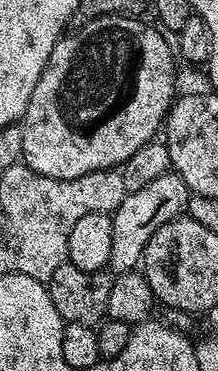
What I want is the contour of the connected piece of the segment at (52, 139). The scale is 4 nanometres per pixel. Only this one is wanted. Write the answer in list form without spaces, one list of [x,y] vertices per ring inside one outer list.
[[[103,16],[60,37],[22,117],[22,160],[30,170],[46,178],[69,180],[94,170],[119,169],[134,150],[142,150],[159,128],[161,131],[177,95],[178,60],[173,45],[164,41],[165,33],[142,21],[131,16]]]

